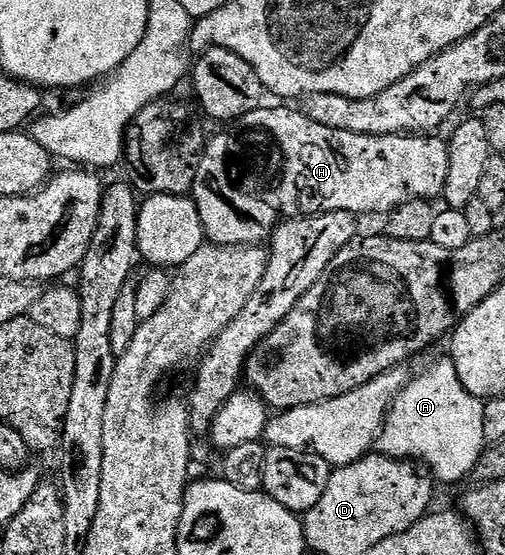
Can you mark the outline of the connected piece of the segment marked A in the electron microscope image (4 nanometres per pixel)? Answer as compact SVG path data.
M449 358L438 360L423 376L415 375L402 393L394 399L386 424L378 436L377 451L384 456L393 456L395 460L413 460L432 470L435 481L454 484L457 480L469 477L476 462L482 456L482 449L487 447L484 438L484 403L477 400L460 382L456 374L454 361Z

